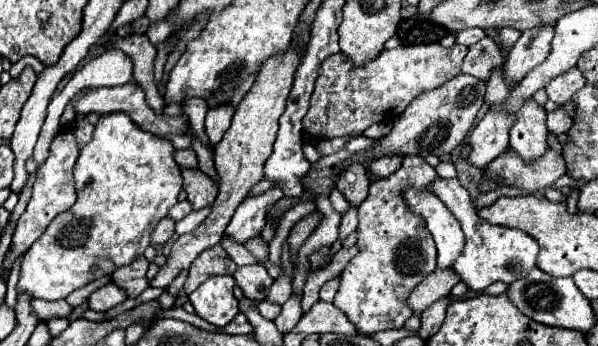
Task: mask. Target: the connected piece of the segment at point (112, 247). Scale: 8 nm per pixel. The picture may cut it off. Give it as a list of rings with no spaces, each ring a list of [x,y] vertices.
[[[126,112],[102,114],[96,122],[92,140],[80,150],[74,166],[78,200],[70,210],[58,214],[46,232],[24,254],[20,264],[20,280],[16,286],[18,292],[30,294],[32,298],[60,300],[70,296],[72,290],[112,274],[116,268],[142,256],[150,244],[150,232],[166,216],[168,208],[178,202],[178,194],[182,190],[182,168],[176,164],[174,152],[176,150],[170,140],[144,132]]]

